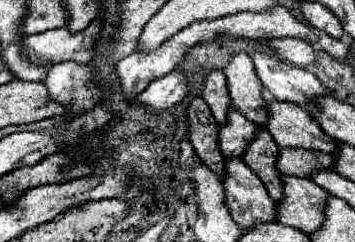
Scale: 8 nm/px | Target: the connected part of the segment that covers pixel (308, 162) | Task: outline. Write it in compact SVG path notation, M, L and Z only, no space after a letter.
M280 148L278 170L288 172L288 176L308 176L316 170L334 170L334 160L330 154L300 148Z

